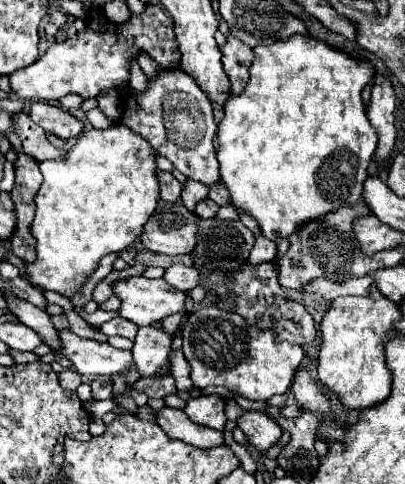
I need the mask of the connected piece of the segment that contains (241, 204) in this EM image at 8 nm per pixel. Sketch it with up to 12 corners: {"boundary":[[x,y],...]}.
{"boundary":[[256,47],[218,125],[230,205],[276,243],[362,201],[368,61]]}

